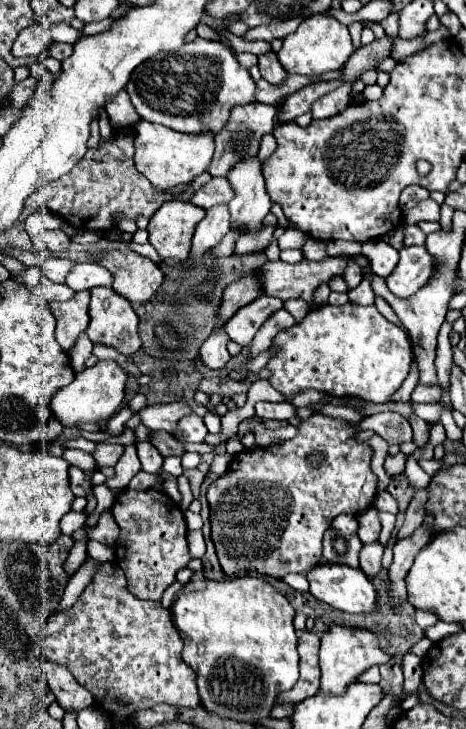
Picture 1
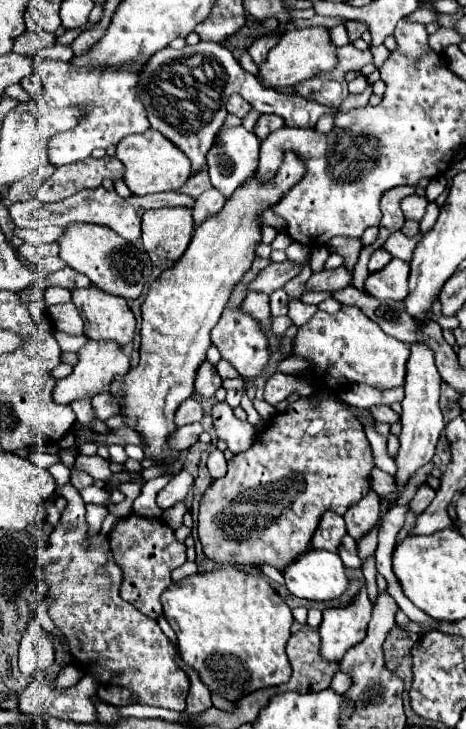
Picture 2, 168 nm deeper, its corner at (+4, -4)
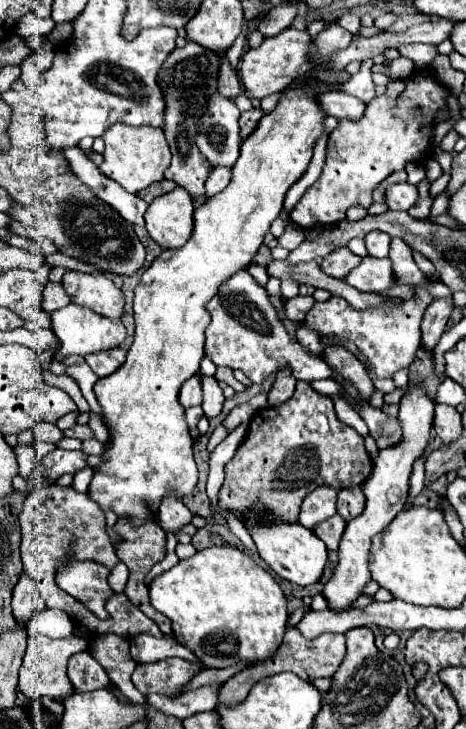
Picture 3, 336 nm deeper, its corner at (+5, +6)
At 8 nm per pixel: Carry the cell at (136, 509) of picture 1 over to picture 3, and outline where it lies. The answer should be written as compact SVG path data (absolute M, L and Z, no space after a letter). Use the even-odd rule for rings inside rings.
M118 519L114 529L122 535L122 543L118 543L118 557L120 561L126 563L128 571L130 571L130 577L128 577L128 583L126 583L126 591L124 595L136 605L140 607L158 627L160 631L166 635L166 637L172 637L172 625L170 625L170 619L166 619L160 611L156 611L152 605L150 605L150 599L148 599L148 587L144 585L144 575L152 569L152 565L156 565L158 561L164 559L166 555L166 535L164 531L154 523L154 521L148 521L146 525L142 525L140 529L134 529L126 519Z

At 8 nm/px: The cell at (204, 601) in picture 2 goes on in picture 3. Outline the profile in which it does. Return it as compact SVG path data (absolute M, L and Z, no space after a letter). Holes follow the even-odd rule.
M208 547L196 551L192 557L178 561L172 569L158 575L150 585L150 603L172 621L174 637L188 647L206 667L228 667L238 661L260 663L274 655L286 631L286 597L274 577L264 571L252 557L236 547Z

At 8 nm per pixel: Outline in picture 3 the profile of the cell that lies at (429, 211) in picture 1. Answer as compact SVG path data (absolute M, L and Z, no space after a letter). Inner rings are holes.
M396 183L386 189L384 197L386 197L388 209L408 211L418 201L418 189L410 183Z

